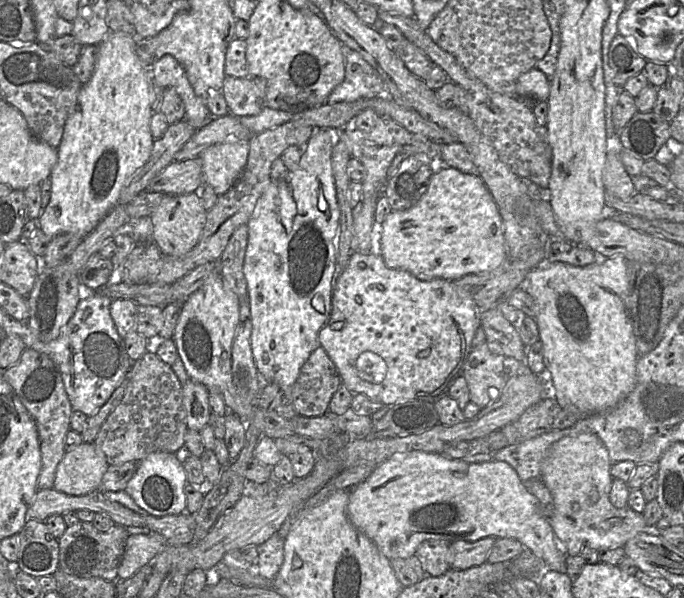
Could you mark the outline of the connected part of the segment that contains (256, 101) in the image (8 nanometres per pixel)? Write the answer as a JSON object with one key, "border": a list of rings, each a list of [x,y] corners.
{"border":[[[226,76],[221,88],[228,111],[236,117],[257,115],[263,109],[260,89],[249,77]]]}

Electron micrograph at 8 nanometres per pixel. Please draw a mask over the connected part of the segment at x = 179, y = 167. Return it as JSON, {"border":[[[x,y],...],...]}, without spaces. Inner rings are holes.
{"border":[[[195,158],[170,162],[151,179],[144,191],[179,195],[191,193],[200,185],[203,185],[201,161]]]}

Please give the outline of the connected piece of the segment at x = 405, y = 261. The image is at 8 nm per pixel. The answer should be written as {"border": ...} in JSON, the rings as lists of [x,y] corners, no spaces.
{"border":[[[437,165],[434,167],[428,189],[416,204],[406,210],[392,210],[386,216],[382,224],[377,225],[375,249],[382,256],[384,263],[388,268],[405,270],[423,281],[434,279],[457,280],[466,275],[490,272],[499,267],[506,258],[506,242],[504,238],[502,217],[498,206],[485,183],[478,174],[466,174],[454,167],[446,167],[445,165]]]}

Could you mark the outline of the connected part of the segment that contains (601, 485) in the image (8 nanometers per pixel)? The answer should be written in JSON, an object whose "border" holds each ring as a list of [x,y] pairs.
{"border":[[[593,433],[563,437],[547,450],[541,463],[540,478],[553,498],[549,522],[564,546],[565,556],[578,555],[585,548],[623,548],[629,539],[641,532],[660,535],[657,524],[647,525],[642,513],[628,505],[616,508],[611,504],[611,465],[607,448]]]}

